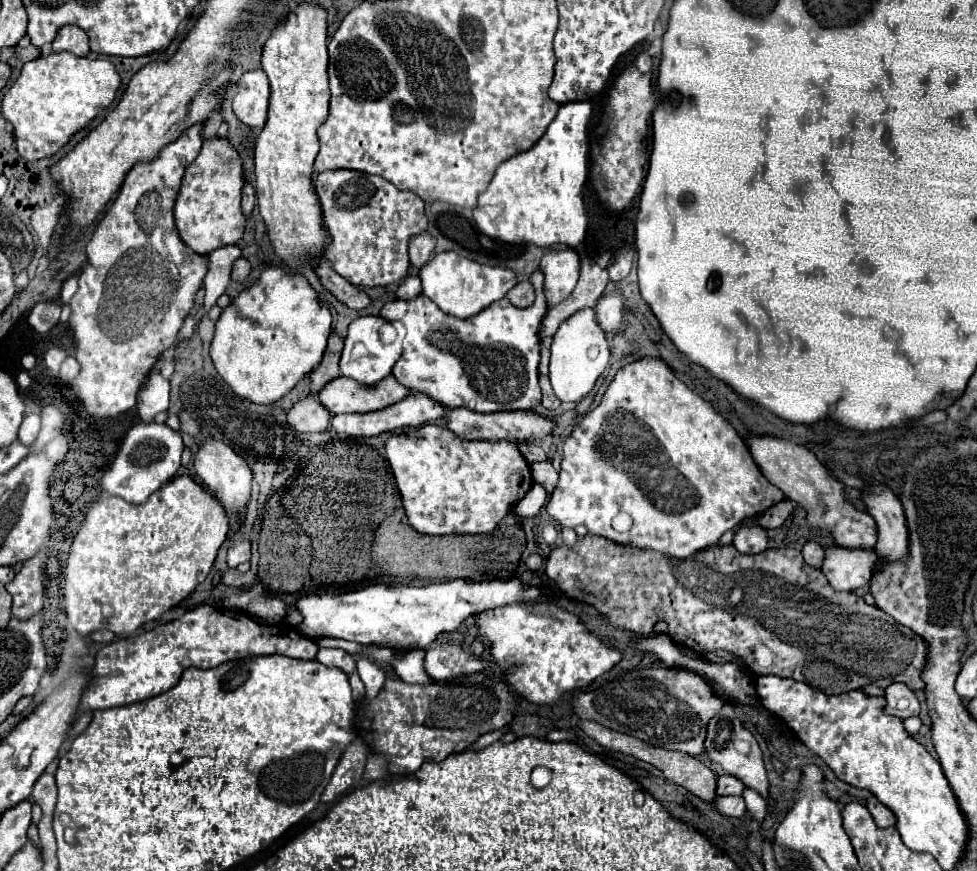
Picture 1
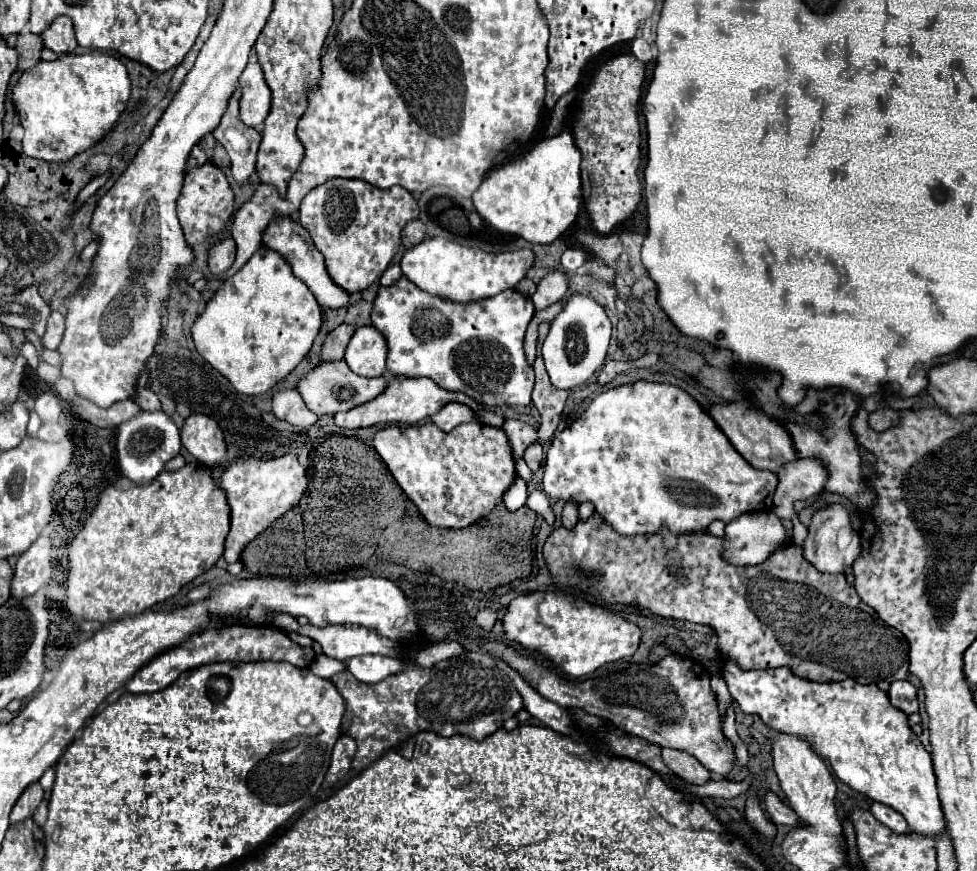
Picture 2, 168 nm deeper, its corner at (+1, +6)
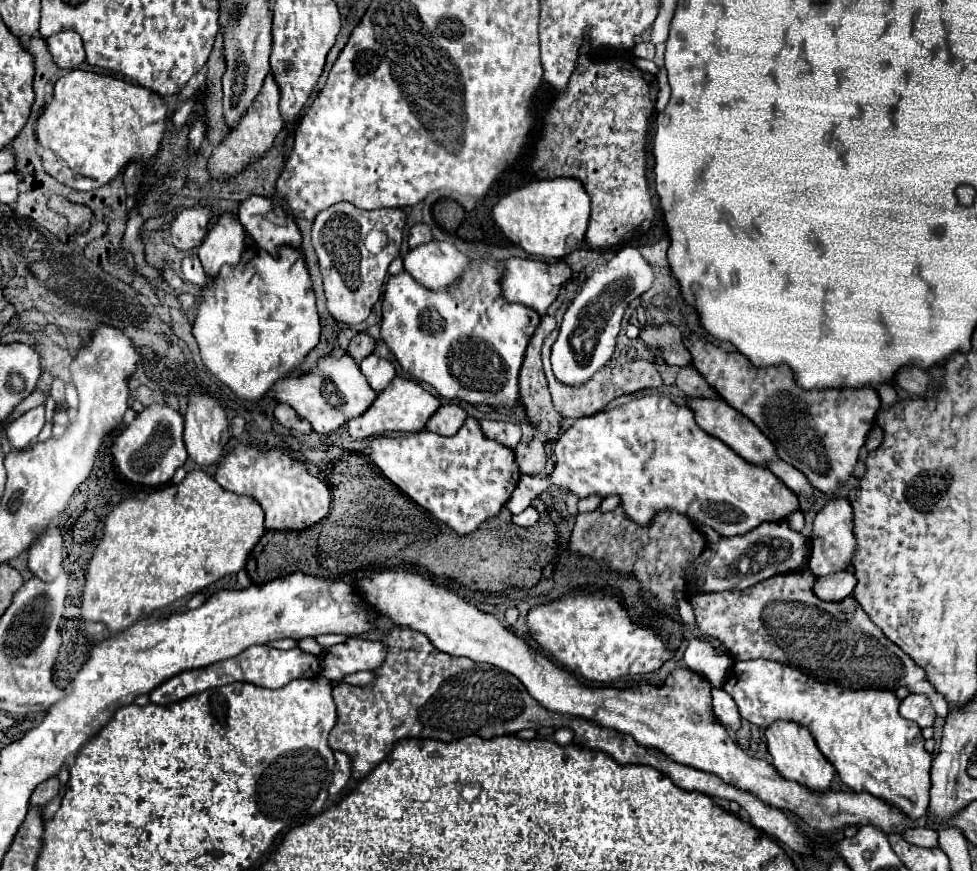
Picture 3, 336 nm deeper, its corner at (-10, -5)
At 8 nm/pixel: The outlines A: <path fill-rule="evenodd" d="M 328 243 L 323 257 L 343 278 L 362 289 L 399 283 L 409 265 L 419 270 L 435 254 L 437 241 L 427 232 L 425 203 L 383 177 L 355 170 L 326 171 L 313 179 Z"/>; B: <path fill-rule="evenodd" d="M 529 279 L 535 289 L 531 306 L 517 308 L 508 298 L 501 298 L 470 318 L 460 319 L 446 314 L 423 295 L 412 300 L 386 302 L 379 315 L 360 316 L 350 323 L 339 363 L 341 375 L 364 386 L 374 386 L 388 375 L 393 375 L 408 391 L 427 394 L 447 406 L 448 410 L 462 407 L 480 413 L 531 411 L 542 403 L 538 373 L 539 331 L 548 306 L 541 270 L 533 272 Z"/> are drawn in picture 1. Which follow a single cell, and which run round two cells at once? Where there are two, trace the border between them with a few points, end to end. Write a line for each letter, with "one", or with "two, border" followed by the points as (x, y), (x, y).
A: two, border (426, 231), (416, 233), (408, 240), (408, 260), (411, 263)
B: two, border (379, 314), (390, 322), (400, 322), (404, 328), (402, 349), (391, 367), (391, 374)

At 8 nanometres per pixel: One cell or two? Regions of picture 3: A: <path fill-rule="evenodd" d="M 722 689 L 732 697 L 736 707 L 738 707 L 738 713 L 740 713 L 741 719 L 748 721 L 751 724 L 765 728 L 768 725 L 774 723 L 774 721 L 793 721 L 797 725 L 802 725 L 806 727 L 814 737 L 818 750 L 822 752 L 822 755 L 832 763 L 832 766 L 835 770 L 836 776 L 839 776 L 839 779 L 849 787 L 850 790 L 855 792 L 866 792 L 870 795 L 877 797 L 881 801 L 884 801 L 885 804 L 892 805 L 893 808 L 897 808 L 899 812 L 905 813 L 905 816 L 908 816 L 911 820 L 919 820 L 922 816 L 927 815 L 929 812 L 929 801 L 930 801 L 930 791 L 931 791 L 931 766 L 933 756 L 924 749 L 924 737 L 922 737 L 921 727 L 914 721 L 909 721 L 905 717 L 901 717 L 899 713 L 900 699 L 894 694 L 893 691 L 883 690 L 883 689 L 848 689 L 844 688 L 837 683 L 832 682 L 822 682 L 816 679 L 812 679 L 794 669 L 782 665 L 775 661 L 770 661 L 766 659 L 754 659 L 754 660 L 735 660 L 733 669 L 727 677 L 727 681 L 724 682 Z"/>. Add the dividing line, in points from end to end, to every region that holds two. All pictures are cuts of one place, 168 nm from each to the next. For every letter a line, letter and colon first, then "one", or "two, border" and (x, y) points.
A: one

